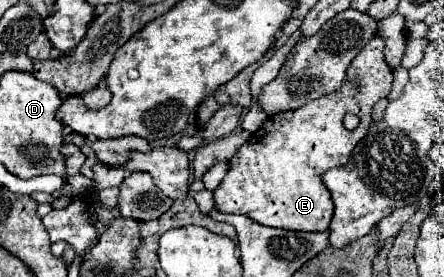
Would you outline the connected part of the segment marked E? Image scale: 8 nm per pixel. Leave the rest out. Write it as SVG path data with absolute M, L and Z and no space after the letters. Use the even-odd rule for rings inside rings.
M374 35L366 47L354 57L346 71L344 85L334 91L332 95L324 95L320 99L314 99L312 103L306 103L300 109L294 111L280 111L264 121L264 125L250 135L250 139L236 151L236 155L230 159L230 169L220 183L220 187L214 191L216 207L222 213L238 213L248 215L252 221L266 225L266 227L278 227L278 229L290 229L290 231L326 231L332 219L334 203L330 199L328 189L320 181L322 171L328 171L332 167L344 167L356 147L356 143L368 133L370 127L370 113L376 101L384 99L390 93L392 85L392 71L384 61L384 39L380 35ZM346 113L354 113L360 117L360 125L354 131L346 131L342 125L342 119Z

